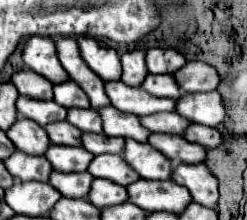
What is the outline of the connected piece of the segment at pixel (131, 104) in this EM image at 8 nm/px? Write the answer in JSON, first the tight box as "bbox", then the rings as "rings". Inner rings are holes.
{"bbox":[105,80,177,116],"rings":[[[121,80],[107,82],[105,90],[115,108],[119,108],[121,112],[135,114],[135,116],[145,116],[145,114],[155,114],[155,112],[173,112],[177,104],[177,100],[149,96],[143,88],[127,86]]]}

